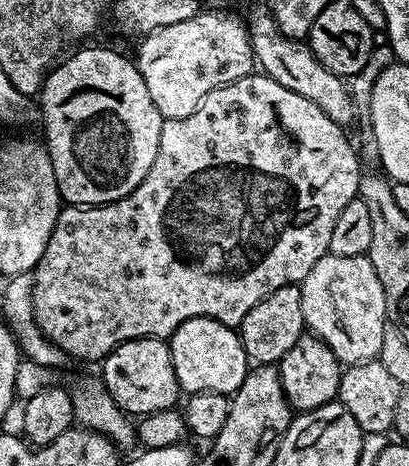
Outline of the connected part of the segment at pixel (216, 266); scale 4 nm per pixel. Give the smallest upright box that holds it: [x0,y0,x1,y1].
[33,72,362,363]

